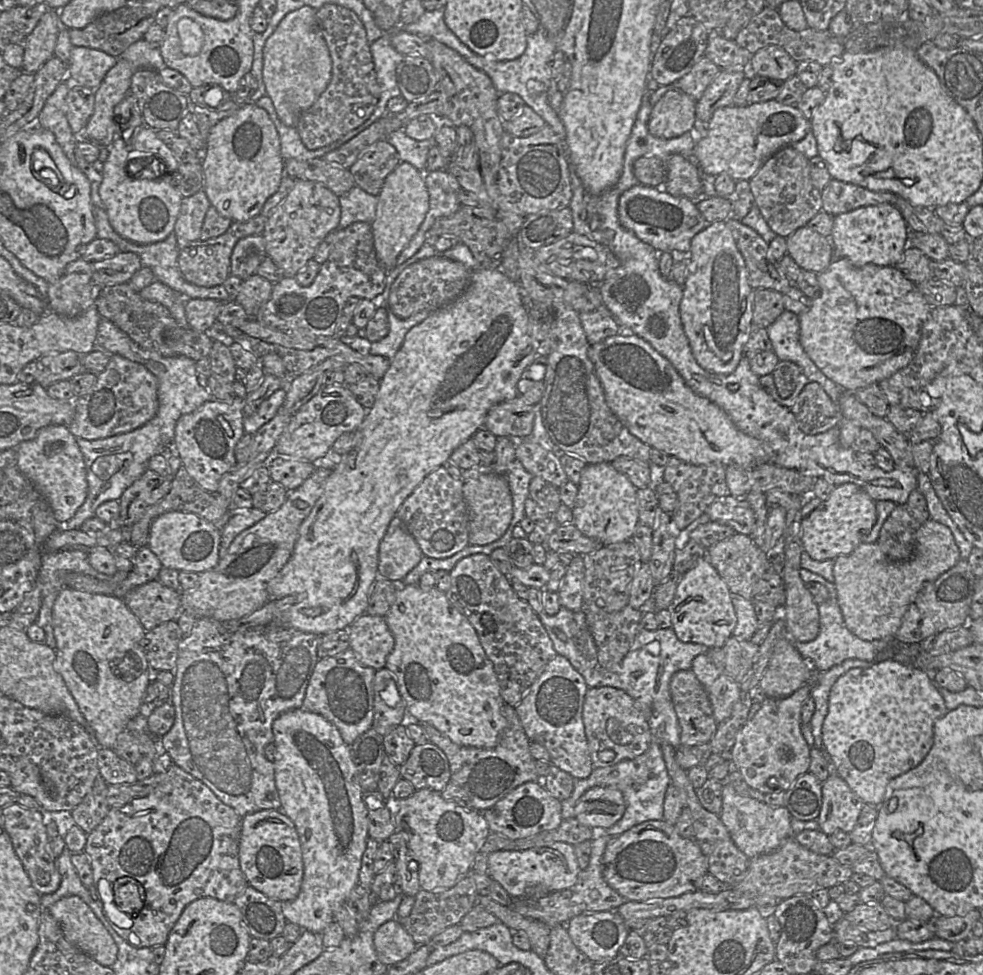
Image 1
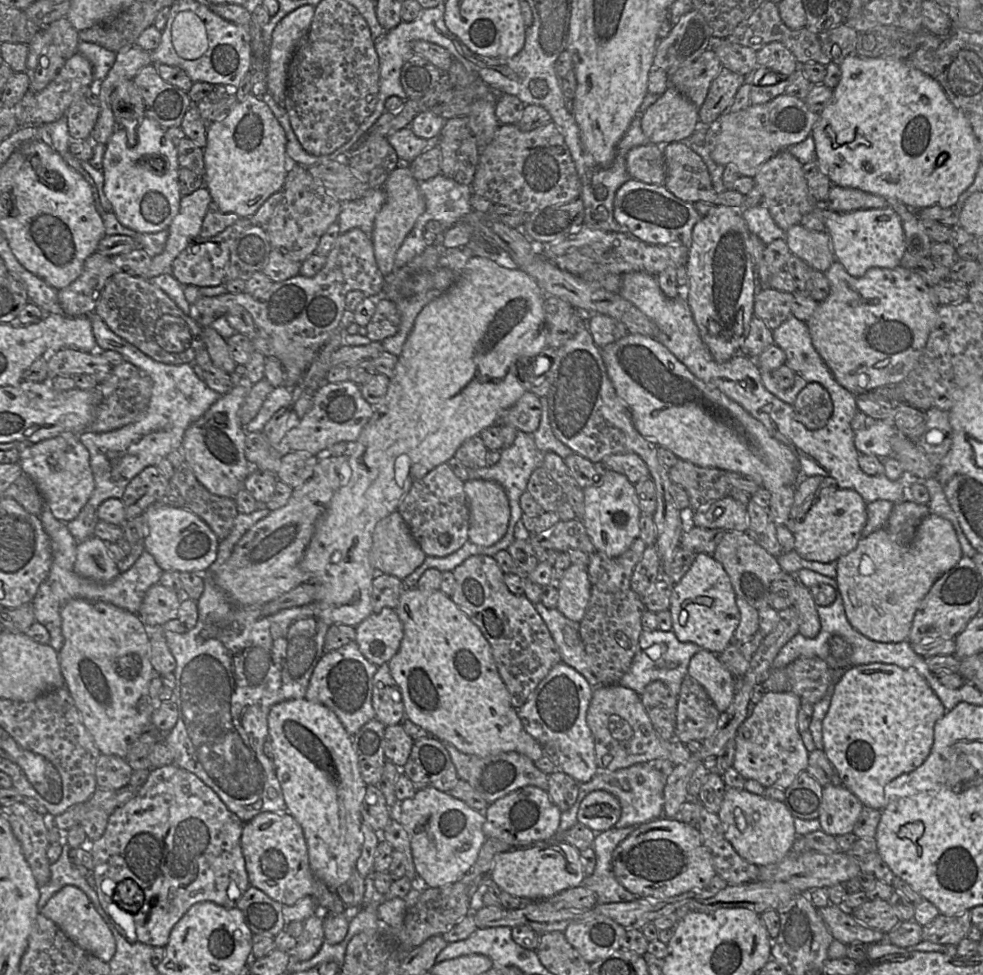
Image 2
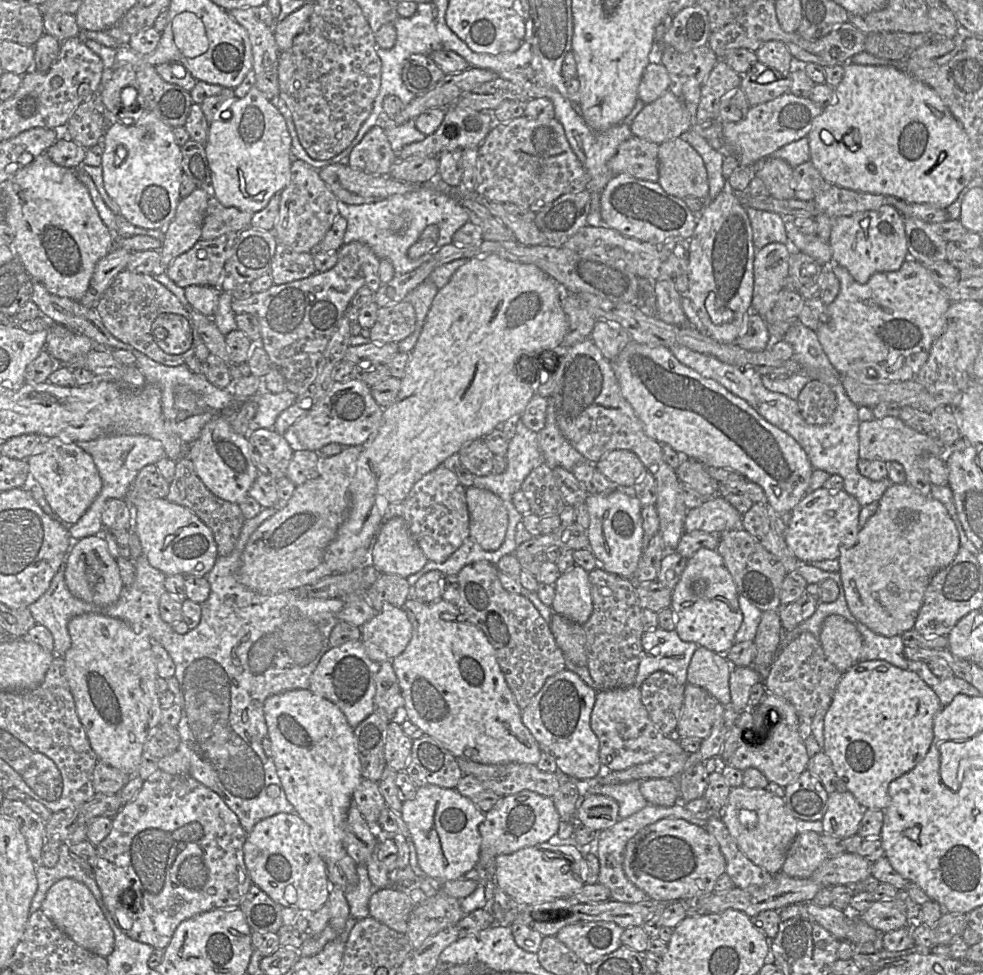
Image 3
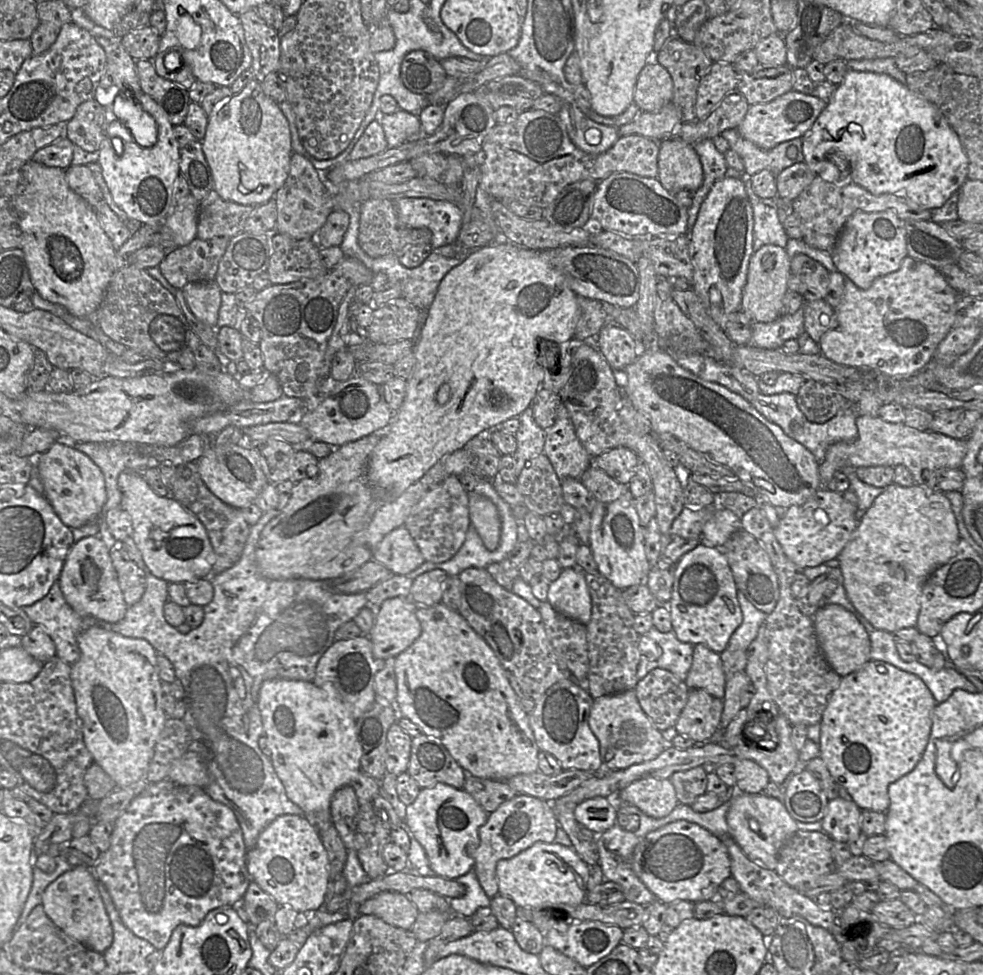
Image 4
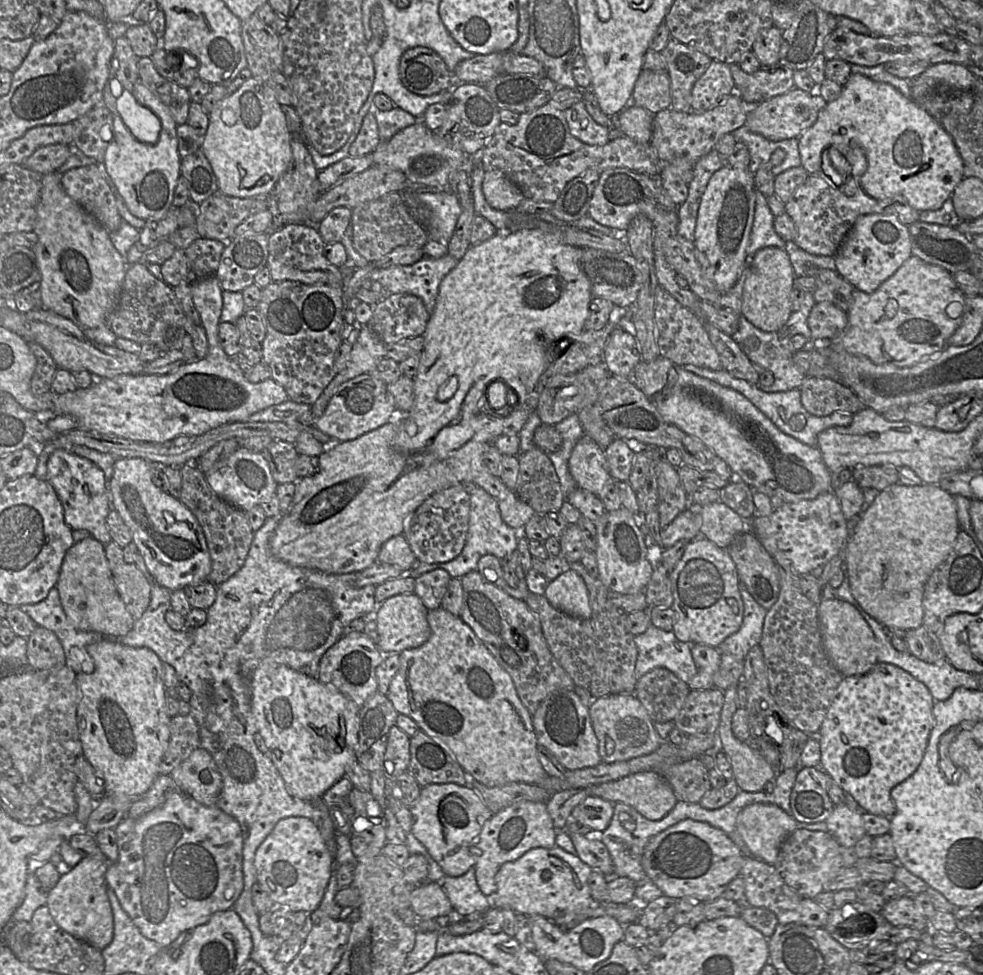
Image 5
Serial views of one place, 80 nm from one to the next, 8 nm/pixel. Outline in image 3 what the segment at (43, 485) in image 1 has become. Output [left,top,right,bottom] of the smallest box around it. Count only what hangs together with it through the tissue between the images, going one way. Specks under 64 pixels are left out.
[27,437,102,525]

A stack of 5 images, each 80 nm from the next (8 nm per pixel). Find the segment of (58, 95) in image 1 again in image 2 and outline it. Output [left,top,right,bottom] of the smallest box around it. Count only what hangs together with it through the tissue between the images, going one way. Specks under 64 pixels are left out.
[40,116,106,216]

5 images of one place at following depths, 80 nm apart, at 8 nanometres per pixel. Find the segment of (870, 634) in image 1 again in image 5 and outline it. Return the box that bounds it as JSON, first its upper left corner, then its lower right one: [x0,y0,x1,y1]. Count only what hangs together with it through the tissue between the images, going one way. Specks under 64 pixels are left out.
[845,483,960,630]

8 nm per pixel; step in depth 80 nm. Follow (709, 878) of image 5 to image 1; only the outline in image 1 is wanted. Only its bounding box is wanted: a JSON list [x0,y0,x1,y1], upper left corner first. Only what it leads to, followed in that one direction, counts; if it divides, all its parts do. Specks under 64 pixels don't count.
[602,819,709,901]

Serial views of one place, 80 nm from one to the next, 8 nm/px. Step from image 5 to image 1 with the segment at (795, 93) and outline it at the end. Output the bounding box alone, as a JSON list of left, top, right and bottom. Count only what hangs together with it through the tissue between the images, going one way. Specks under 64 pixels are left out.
[689,99,811,180]

